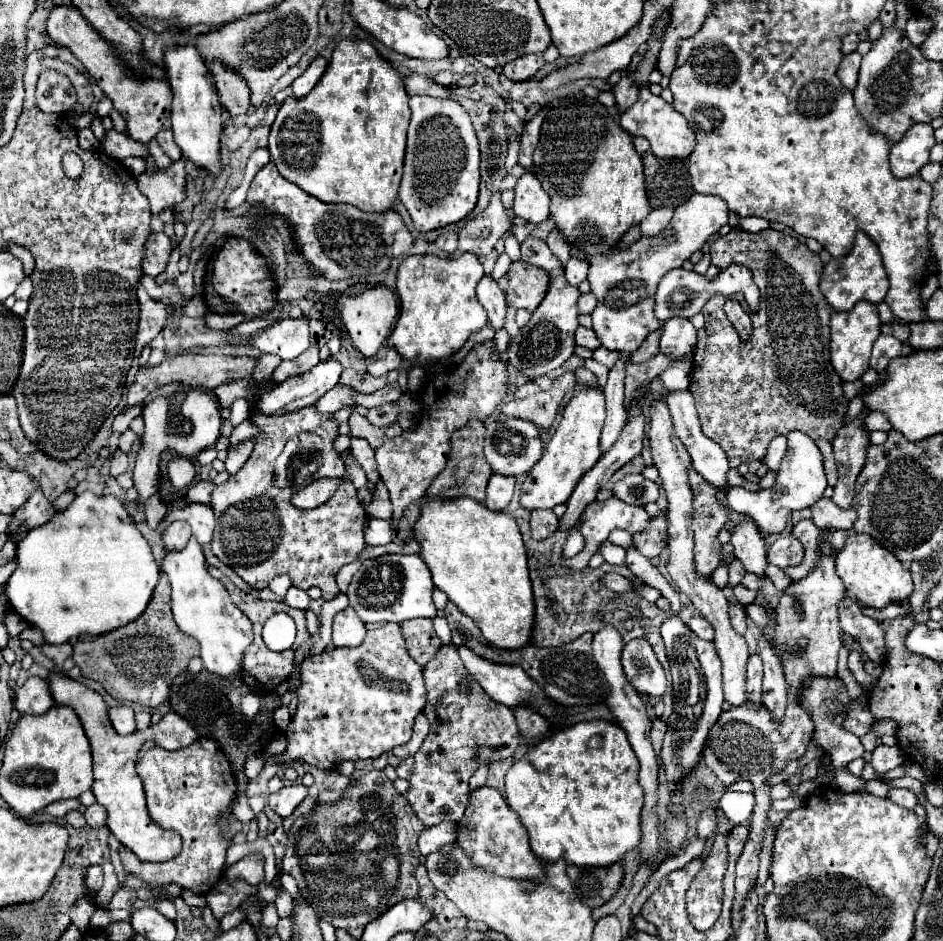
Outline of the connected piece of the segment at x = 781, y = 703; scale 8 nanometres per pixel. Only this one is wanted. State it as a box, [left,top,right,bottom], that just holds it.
[760,636,788,722]

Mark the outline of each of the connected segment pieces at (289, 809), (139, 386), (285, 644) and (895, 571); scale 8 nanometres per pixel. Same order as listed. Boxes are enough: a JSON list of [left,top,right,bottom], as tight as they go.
[[268,784,308,818],[128,354,256,408],[262,612,296,650],[836,532,912,608]]

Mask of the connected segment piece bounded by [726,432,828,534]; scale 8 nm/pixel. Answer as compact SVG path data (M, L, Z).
M800 432L788 434L788 450L786 456L778 468L778 476L772 488L760 490L760 492L748 492L740 486L728 488L728 506L734 512L744 512L752 516L758 528L762 528L766 534L780 534L786 526L786 518L794 510L810 508L814 502L818 502L826 490L826 474L822 468L822 454L818 446L812 442L812 438L806 438Z

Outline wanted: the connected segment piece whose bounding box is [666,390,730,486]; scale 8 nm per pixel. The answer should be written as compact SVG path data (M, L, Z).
M674 390L674 392L668 392L666 396L666 404L670 408L670 414L672 414L672 420L674 420L674 428L676 428L676 434L678 438L682 440L682 444L686 446L688 454L690 454L690 460L692 460L692 466L698 474L702 474L710 484L714 486L728 486L726 484L726 470L730 468L728 466L728 458L724 454L724 450L712 442L708 436L702 434L700 430L700 422L698 422L698 416L696 416L696 408L694 408L694 398L688 390Z

